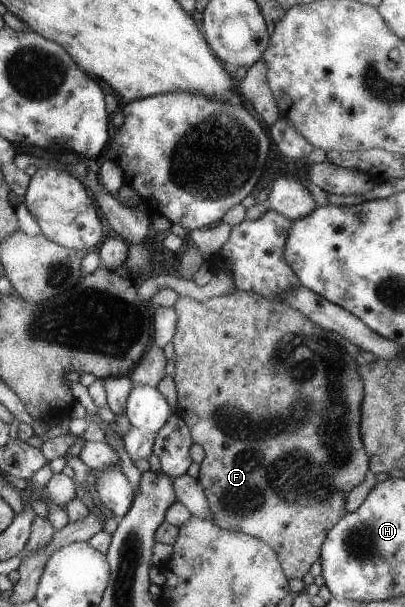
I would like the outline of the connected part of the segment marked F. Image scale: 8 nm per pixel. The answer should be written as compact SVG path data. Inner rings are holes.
M234 288L234 290L233 290L233 292L229 292L229 294L225 294L225 295L220 295L220 296L214 296L214 297L212 297L212 298L209 298L209 299L207 299L207 301L206 301L206 302L198 302L198 301L195 301L195 300L194 300L194 299L192 299L192 298L191 298L191 297L188 297L188 296L180 296L180 298L179 298L179 299L178 299L178 301L177 301L177 302L176 302L176 303L175 303L175 304L174 304L174 305L173 305L173 306L172 306L172 307L173 307L173 308L174 308L174 309L175 309L175 310L176 310L176 313L177 313L177 314L178 314L178 315L177 315L177 322L176 322L176 331L175 331L175 334L173 334L173 336L172 336L172 340L171 340L171 342L172 342L172 344L173 344L173 346L174 346L174 354L175 354L175 357L174 357L174 376L173 376L173 377L172 377L172 379L173 379L173 381L174 381L174 388L175 388L175 390L176 390L176 405L175 405L175 406L174 406L174 412L175 412L175 414L177 414L177 416L178 416L178 417L179 417L179 418L181 418L181 420L182 420L182 421L183 421L183 422L186 422L186 425L187 425L187 426L188 426L188 429L189 429L189 430L190 430L190 435L191 435L191 438L192 438L192 442L193 442L193 443L195 443L195 444L199 444L199 446L201 446L201 448L202 448L202 449L203 449L203 450L204 450L204 456L203 456L203 459L202 459L202 460L201 460L201 462L200 462L200 464L199 464L199 471L198 471L198 474L197 474L197 476L198 476L198 477L197 477L197 480L198 480L198 483L199 483L199 484L200 484L200 485L201 485L201 488L202 488L202 489L203 489L203 490L204 490L204 495L205 495L205 498L206 498L206 499L207 499L207 504L208 504L208 507L209 507L209 510L210 510L210 511L211 511L211 520L212 520L212 521L213 521L213 522L214 522L214 523L216 523L216 525L217 525L217 526L218 526L218 527L221 527L221 528L222 528L222 529L227 529L227 530L230 530L230 531L233 531L233 532L235 532L235 531L237 531L237 532L240 532L240 533L243 533L243 534L246 534L246 535L249 535L249 536L252 536L252 537L255 537L255 538L258 538L258 539L260 539L260 541L261 541L261 542L264 542L264 543L267 543L267 544L268 544L268 545L269 545L269 546L270 546L270 547L272 547L272 549L273 549L273 550L274 550L274 551L275 551L275 553L276 553L276 557L277 557L277 558L278 558L278 559L279 559L279 561L280 561L280 566L281 566L281 567L282 567L282 568L283 568L283 571L284 571L284 575L285 575L285 576L286 576L286 577L287 577L287 578L300 578L300 579L301 579L301 578L303 578L303 576L305 576L305 572L307 572L307 570L309 570L309 568L311 568L311 564L313 564L313 562L315 562L315 560L317 560L317 558L320 558L320 556L319 556L319 546L321 546L321 545L322 545L322 544L323 544L323 542L324 542L324 540L325 540L325 537L326 537L326 536L327 536L327 534L328 534L328 530L329 530L329 529L331 529L331 528L332 528L332 526L333 526L333 525L335 525L335 524L336 524L336 522L337 522L337 521L339 521L339 520L340 520L340 518L341 518L341 517L343 517L343 516L344 516L344 514L345 514L345 513L346 513L346 502L347 502L347 498L348 498L348 497L349 497L349 494L351 494L351 492L352 492L352 490L353 490L353 489L355 489L355 488L356 488L356 486L357 486L357 485L359 485L359 484L360 484L360 482L361 482L361 481L362 481L362 480L363 480L363 478L365 478L365 472L367 472L367 470L369 470L369 468L367 468L367 455L368 455L368 454L365 454L365 452L363 452L363 445L364 445L364 444L361 444L361 439L362 439L362 438L359 438L359 431L360 431L360 424L359 424L359 400L361 400L361 394L364 394L364 390L361 390L361 381L362 381L362 380L361 380L361 377L360 377L360 374L359 374L359 370L358 370L358 362L357 362L357 356L359 356L359 355L358 355L358 352L359 352L359 349L358 349L358 348L357 348L357 347L356 347L356 346L355 346L355 345L354 345L354 344L353 344L353 343L352 343L352 342L349 342L349 339L345 339L345 338L344 338L344 337L343 337L343 336L342 336L342 335L340 335L340 334L337 334L337 333L336 333L336 332L333 332L333 331L328 331L328 330L327 330L327 329L325 329L325 328L323 328L323 327L320 327L320 326L317 326L317 323L314 323L314 322L311 322L311 321L310 321L310 320L309 320L309 319L306 319L306 318L305 318L305 315L302 315L302 314L301 314L301 313L300 313L300 312L299 312L299 311L298 311L298 310L295 310L295 309L294 309L294 308L293 308L293 307L290 307L290 306L289 306L289 305L288 305L288 304L287 304L287 303L284 303L284 302L283 302L283 301L279 301L279 302L277 302L277 303L276 303L276 302L271 302L271 301L270 301L270 300L269 300L269 299L266 299L266 298L263 298L263 297L262 297L262 296L261 296L261 295L258 295L258 294L255 294L255 293L250 293L250 292L245 292L245 291L242 291L242 290L241 290L241 289L237 289L237 288ZM347 386L355 386L355 394L357 394L357 396L359 396L359 398L357 398L357 400L355 400L355 418L353 418L353 416L349 416L349 408L347 408ZM277 420L285 420L285 428L269 428L269 424L271 424L271 422L273 422L273 424L277 424Z

